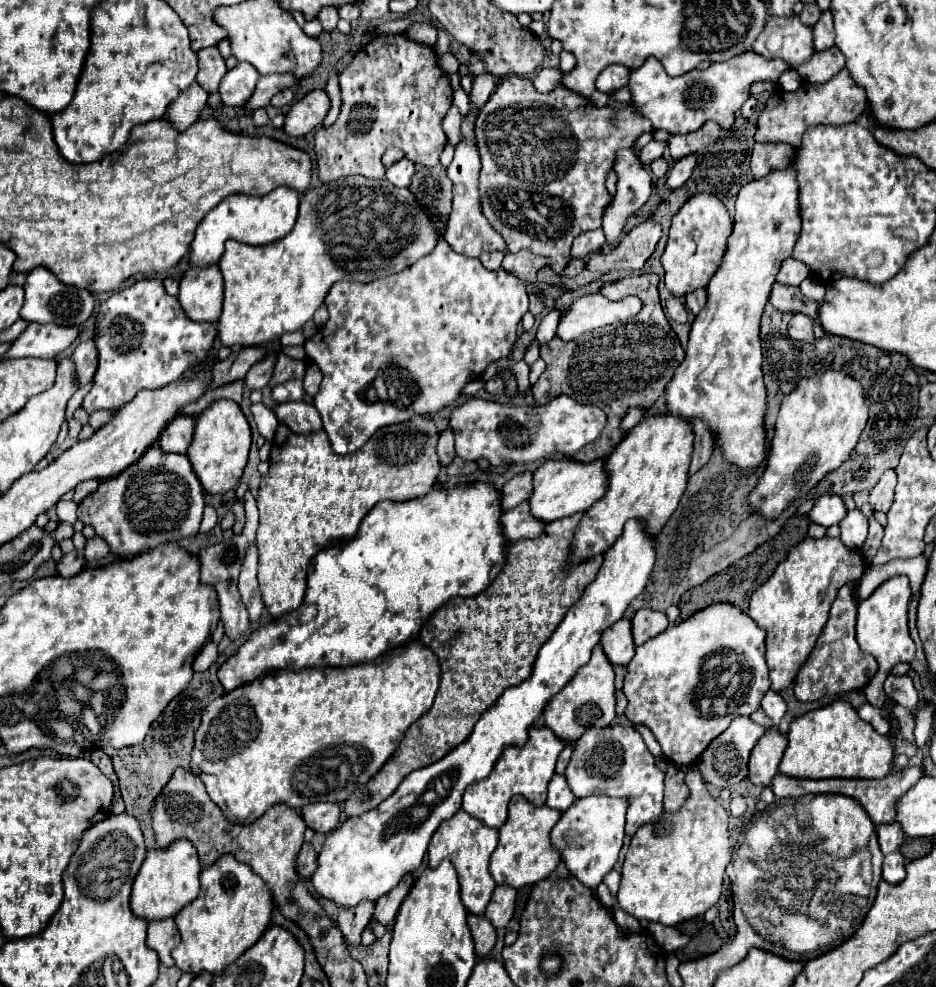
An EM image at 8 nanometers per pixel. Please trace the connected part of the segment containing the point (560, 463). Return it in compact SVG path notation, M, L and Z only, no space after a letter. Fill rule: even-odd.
M546 460L534 472L534 492L530 496L532 514L538 520L554 522L576 512L588 510L608 490L608 470L604 462L576 462L576 460Z

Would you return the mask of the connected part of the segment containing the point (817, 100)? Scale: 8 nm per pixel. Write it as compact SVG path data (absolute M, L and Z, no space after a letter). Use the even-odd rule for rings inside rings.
M848 68L840 70L832 80L824 84L804 82L796 92L776 92L768 98L764 108L758 114L756 142L786 142L794 148L800 146L802 132L812 124L848 124L854 122L866 106L864 88L854 84L854 78L848 74Z

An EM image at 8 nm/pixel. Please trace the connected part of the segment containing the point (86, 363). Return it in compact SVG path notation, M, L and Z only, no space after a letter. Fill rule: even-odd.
M92 340L86 342L78 342L74 352L70 354L70 358L74 360L76 366L76 388L84 388L86 384L92 382L94 372L96 372L96 346Z

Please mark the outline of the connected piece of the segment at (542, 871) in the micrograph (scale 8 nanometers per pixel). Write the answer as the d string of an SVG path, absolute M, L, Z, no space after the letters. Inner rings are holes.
M514 796L508 810L508 820L500 828L498 846L490 858L490 874L498 886L524 888L548 878L560 862L560 854L550 844L550 830L560 820L560 812L548 806L534 806L524 796Z

